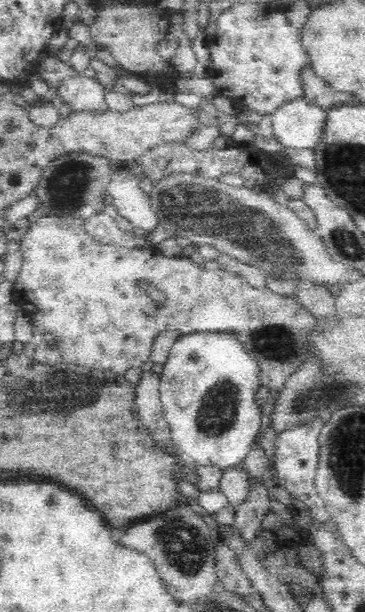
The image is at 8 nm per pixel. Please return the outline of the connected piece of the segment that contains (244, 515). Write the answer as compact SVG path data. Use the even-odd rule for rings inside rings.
M256 479L252 483L247 502L235 507L236 516L233 524L249 544L255 539L257 532L262 529L261 521L270 511L269 501L271 501L271 497L264 481Z

